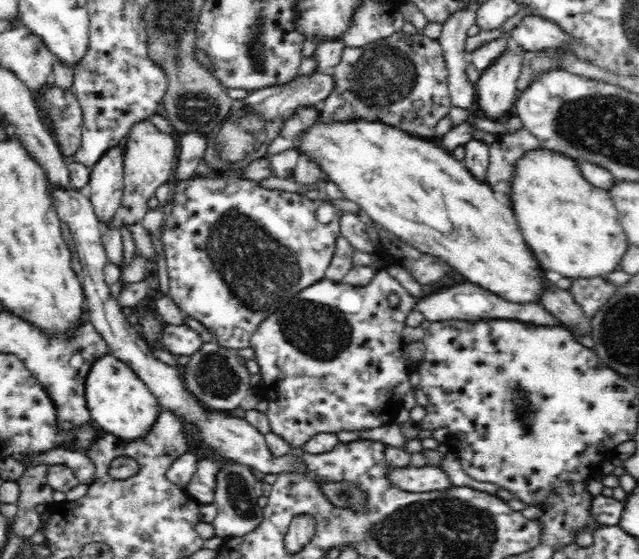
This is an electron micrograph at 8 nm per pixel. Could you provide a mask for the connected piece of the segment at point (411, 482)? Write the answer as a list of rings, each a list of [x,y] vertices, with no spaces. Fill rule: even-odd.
[[[388,465],[383,467],[383,477],[392,487],[408,491],[440,490],[450,486],[449,476],[440,467]]]

